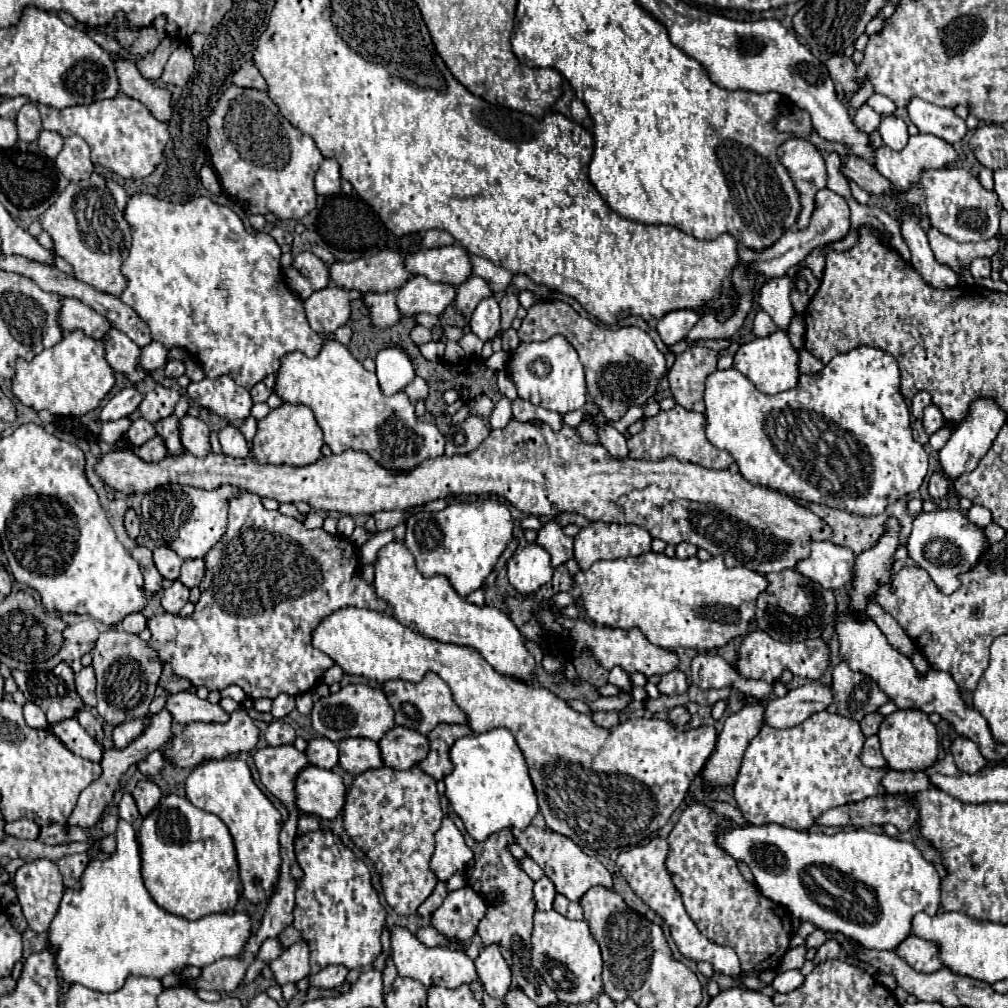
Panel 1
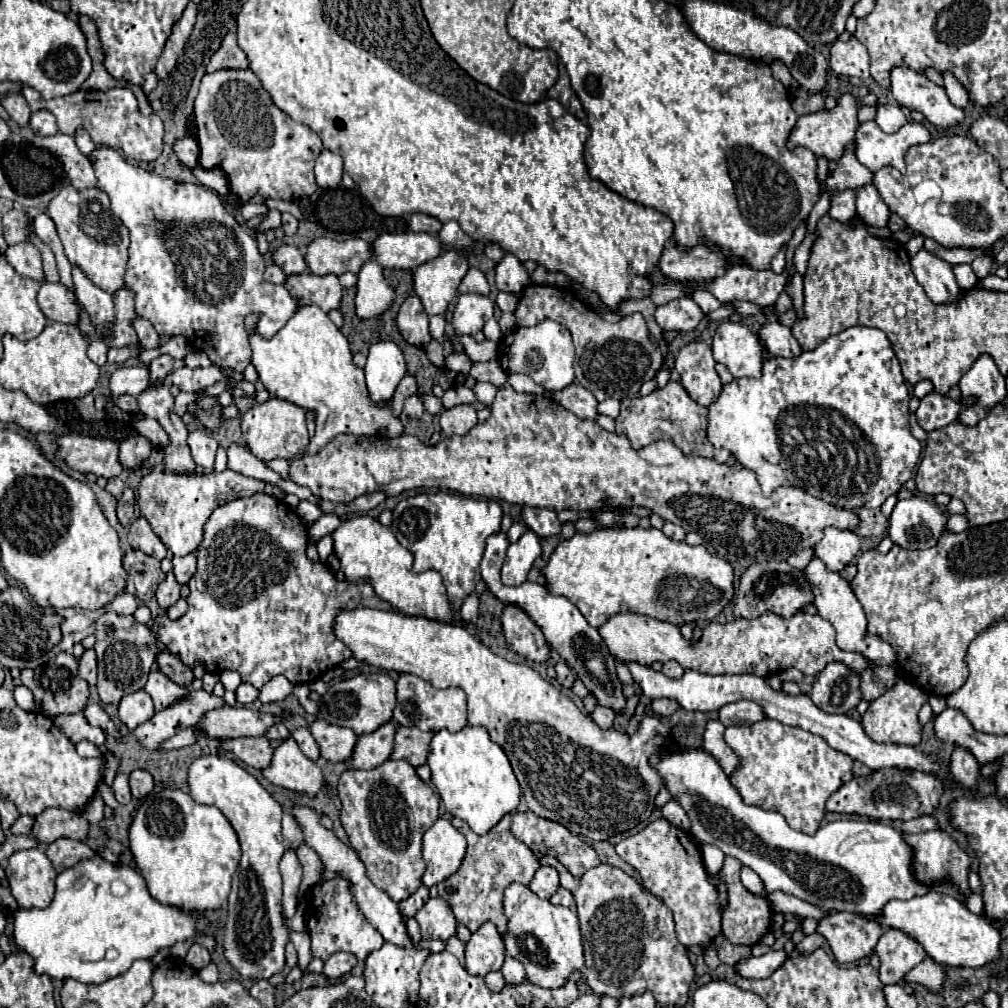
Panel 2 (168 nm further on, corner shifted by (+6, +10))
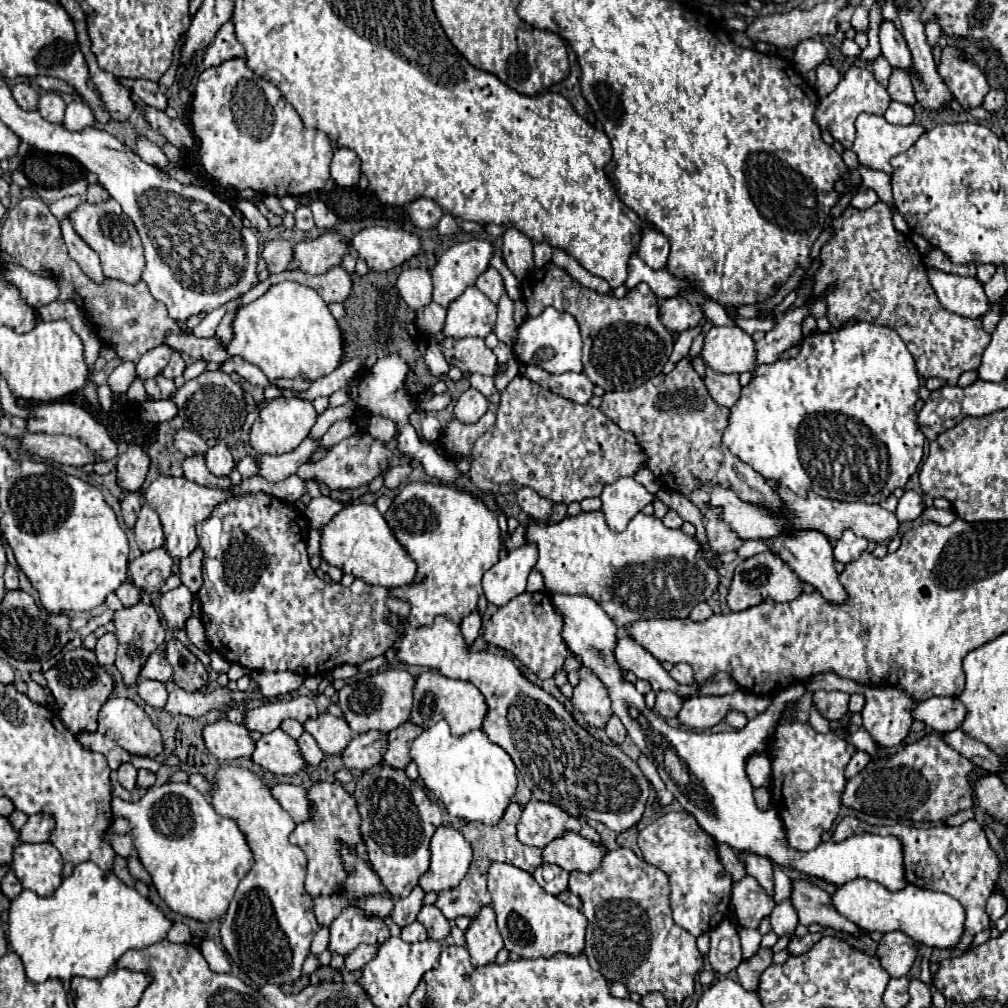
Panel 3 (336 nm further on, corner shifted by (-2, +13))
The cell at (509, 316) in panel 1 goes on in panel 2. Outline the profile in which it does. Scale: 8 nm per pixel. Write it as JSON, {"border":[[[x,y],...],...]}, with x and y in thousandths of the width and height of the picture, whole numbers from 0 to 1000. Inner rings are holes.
{"border":[[[506,250],[492,262],[492,284],[500,290],[518,290],[526,280],[526,272],[522,270],[520,262]]]}

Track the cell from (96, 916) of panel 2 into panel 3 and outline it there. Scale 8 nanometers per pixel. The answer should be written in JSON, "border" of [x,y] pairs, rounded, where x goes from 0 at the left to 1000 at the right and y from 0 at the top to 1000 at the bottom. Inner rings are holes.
{"border":[[[91,854],[75,858],[54,888],[42,892],[24,882],[10,900],[8,936],[24,953],[26,969],[34,975],[75,967],[101,971],[125,943],[163,934],[171,920],[169,910],[157,898]]]}

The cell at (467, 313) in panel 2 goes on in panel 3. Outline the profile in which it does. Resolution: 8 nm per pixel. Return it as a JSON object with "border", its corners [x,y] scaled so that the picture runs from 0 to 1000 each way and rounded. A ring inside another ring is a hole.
{"border":[[[464,285],[452,299],[446,301],[440,330],[452,336],[454,334],[478,334],[480,336],[490,326],[490,320],[492,320],[492,303],[472,285]]]}

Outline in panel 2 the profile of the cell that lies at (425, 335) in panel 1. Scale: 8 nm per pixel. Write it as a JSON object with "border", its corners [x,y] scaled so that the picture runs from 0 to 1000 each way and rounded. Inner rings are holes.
{"border":[[[405,294],[397,308],[395,308],[395,325],[405,341],[411,341],[415,345],[423,345],[429,337],[425,327],[425,312],[421,310],[421,304],[415,294]]]}

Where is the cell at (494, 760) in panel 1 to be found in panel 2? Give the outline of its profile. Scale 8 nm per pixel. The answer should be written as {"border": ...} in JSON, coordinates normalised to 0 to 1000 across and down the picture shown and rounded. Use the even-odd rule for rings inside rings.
{"border":[[[462,720],[452,728],[446,728],[444,724],[431,726],[423,758],[427,760],[429,778],[442,804],[450,812],[464,815],[472,827],[484,825],[500,808],[510,806],[516,796],[516,780],[508,760],[500,744],[484,732],[480,722]]]}

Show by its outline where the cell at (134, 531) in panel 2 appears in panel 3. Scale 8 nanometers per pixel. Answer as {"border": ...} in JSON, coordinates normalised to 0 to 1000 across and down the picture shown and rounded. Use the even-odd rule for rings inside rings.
{"border":[[[141,501],[137,517],[133,521],[133,531],[137,543],[145,549],[155,543],[163,543],[163,529],[155,507],[149,501]]]}

